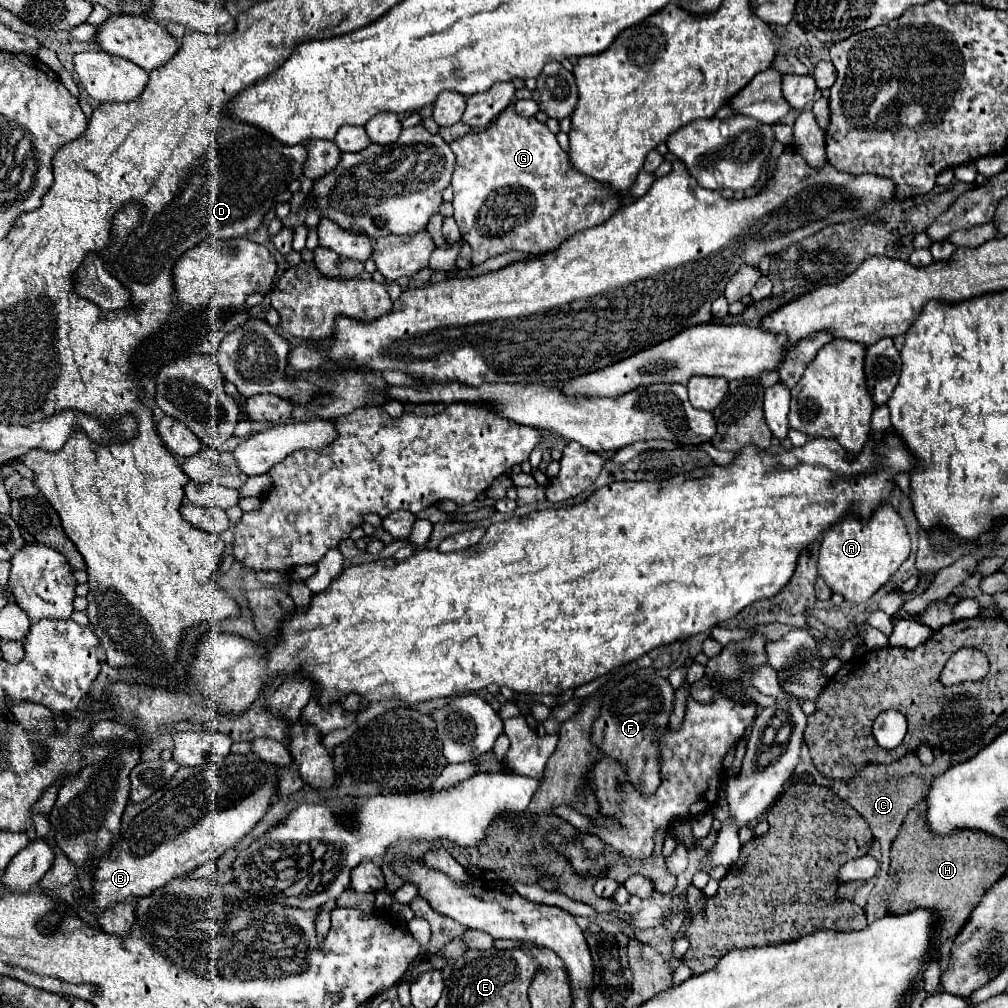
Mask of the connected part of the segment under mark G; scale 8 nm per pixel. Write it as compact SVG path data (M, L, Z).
M509 105L487 129L479 133L473 131L461 139L451 141L451 149L457 157L451 181L451 187L455 191L453 217L461 229L463 239L473 249L473 261L487 261L489 257L507 251L553 251L573 233L605 223L609 217L613 217L623 201L621 193L611 189L611 185L599 183L589 175L577 171L547 125L539 123L535 117L517 115L513 105Z

